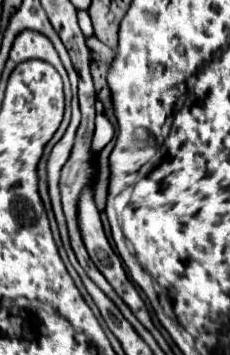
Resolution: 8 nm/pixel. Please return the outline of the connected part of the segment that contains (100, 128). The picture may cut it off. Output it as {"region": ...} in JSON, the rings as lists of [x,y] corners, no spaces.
{"region":[[[97,101],[95,103],[96,118],[95,118],[95,133],[93,135],[92,147],[93,155],[97,156],[101,149],[113,139],[113,125],[109,123],[107,117],[103,117],[103,105],[102,102]]]}

